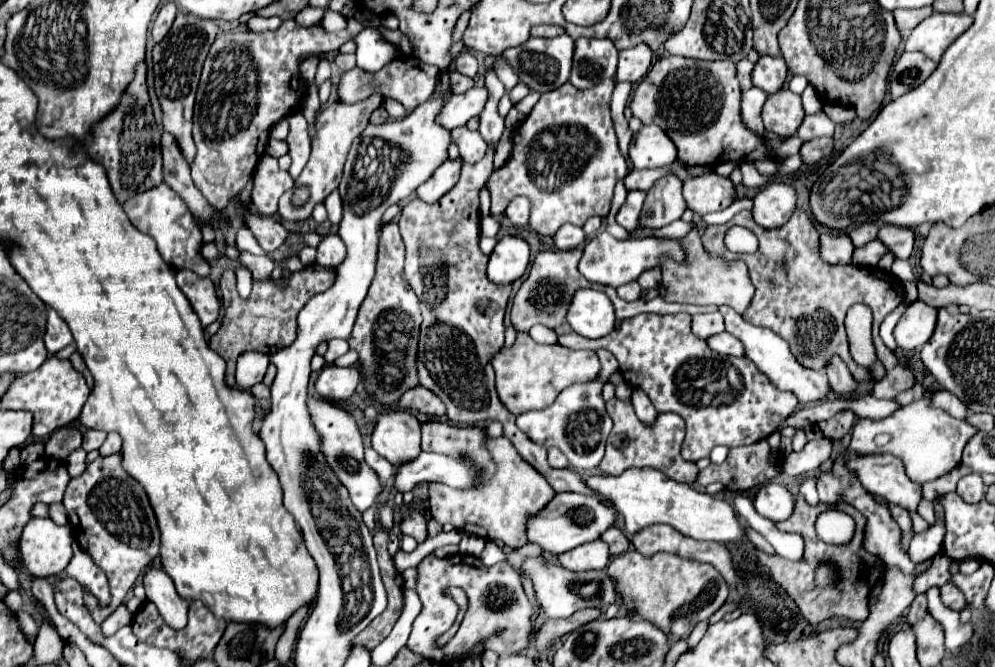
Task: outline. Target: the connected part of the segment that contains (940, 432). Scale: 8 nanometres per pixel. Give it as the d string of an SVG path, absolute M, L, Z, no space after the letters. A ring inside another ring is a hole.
M925 388L925 394L921 400L901 406L899 410L895 410L891 416L887 416L883 420L861 418L853 428L853 438L851 438L849 448L863 452L863 454L889 452L893 456L899 456L907 468L909 478L915 480L917 484L925 484L929 480L935 480L935 478L951 472L953 468L959 466L965 444L979 430L973 424L969 424L967 420L957 420L957 418L949 416L945 410L931 406L931 398L933 398L933 390ZM879 432L891 432L891 440L885 446L875 444L875 436Z

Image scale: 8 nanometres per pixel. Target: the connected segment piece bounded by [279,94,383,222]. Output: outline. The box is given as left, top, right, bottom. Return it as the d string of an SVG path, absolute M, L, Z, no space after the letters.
M373 94L373 98L367 98L363 102L355 102L355 104L343 104L343 102L335 102L331 106L327 106L325 110L319 112L317 116L317 136L311 144L311 158L307 162L307 166L303 168L301 176L295 180L295 188L301 188L301 186L307 186L309 190L309 200L303 204L303 206L293 206L291 198L293 198L293 190L285 192L279 200L279 214L285 218L285 220L305 220L311 216L313 212L313 206L317 202L323 202L341 182L341 174L343 174L343 166L345 166L345 160L347 160L347 152L353 144L353 140L367 128L369 124L369 116L375 108L381 106L381 96L379 94Z

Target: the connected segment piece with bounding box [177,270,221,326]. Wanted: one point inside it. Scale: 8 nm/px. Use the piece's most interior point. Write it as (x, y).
(200, 292)

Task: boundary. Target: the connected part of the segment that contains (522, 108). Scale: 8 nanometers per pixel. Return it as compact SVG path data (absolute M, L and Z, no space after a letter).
M529 92L515 108L517 108L523 116L527 116L527 114L533 110L533 106L537 104L537 100L539 100L539 94L537 94L537 92Z

